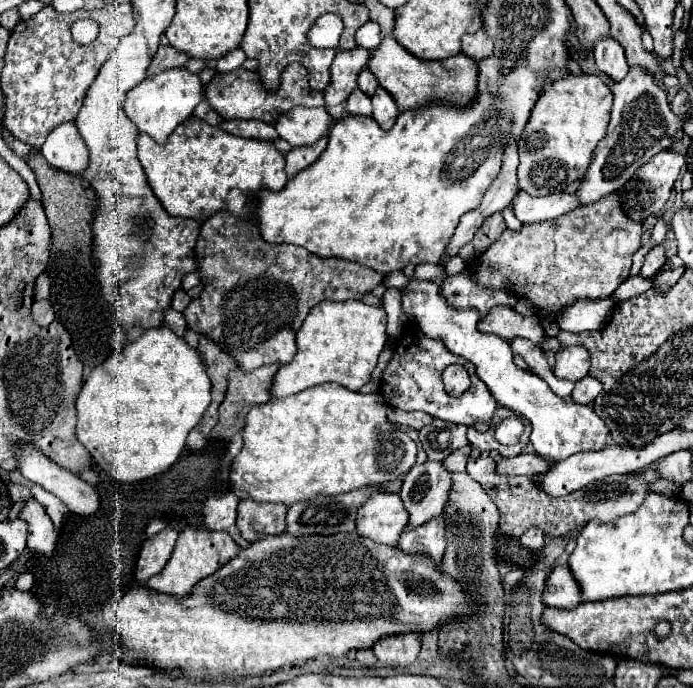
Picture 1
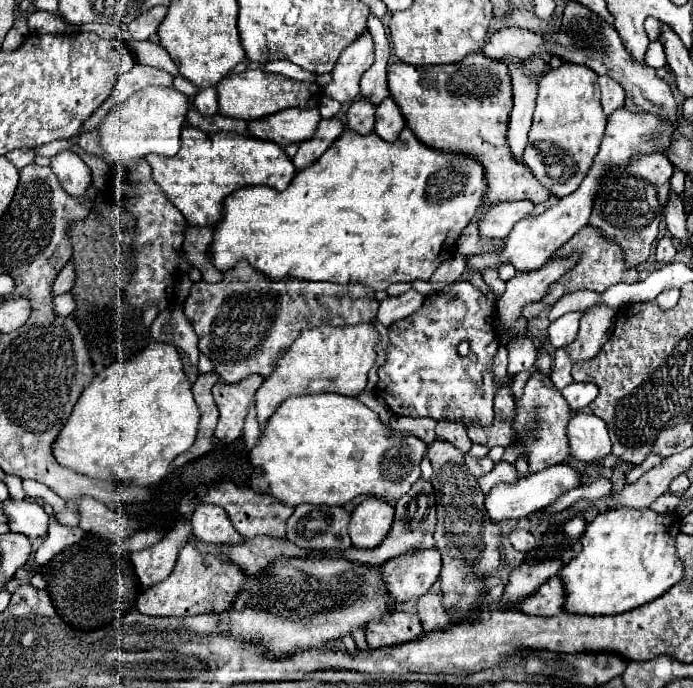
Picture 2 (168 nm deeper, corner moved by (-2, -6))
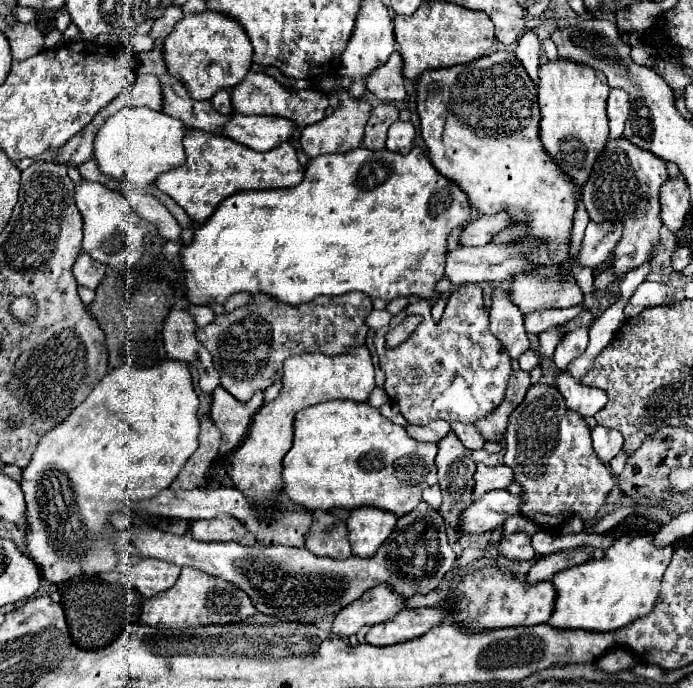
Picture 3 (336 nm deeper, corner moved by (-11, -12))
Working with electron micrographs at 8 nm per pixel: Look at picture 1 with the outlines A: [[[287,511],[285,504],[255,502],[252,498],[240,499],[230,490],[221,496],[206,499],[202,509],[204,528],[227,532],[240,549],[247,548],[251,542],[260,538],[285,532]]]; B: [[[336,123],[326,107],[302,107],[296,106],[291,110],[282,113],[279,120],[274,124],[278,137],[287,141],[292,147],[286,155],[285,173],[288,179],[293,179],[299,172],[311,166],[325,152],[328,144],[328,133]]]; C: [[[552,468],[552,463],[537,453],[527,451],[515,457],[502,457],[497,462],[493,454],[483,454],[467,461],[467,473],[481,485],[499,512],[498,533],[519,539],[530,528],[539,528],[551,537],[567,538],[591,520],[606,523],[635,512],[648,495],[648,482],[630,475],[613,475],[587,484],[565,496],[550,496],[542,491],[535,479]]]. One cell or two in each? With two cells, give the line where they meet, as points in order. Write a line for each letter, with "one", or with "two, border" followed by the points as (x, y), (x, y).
A: two, border (240, 499), (236, 507), (236, 528), (250, 542)
B: two, border (327, 137), (324, 136), (311, 145), (292, 147)
C: two, border (497, 462), (496, 471), (499, 474), (522, 474), (534, 480)

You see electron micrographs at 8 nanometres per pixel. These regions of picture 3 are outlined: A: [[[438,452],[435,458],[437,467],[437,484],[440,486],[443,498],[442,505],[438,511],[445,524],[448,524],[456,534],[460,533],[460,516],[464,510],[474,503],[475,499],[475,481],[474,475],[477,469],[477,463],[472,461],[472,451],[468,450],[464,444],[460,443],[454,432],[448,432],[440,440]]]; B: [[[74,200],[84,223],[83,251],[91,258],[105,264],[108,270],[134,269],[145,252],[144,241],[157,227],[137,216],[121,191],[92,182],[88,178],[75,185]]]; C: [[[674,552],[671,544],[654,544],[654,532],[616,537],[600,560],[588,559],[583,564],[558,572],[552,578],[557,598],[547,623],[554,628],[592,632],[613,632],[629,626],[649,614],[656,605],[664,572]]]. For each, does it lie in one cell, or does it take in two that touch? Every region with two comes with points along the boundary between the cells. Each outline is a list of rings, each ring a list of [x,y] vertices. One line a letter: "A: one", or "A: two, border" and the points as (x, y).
A: one
B: one
C: one

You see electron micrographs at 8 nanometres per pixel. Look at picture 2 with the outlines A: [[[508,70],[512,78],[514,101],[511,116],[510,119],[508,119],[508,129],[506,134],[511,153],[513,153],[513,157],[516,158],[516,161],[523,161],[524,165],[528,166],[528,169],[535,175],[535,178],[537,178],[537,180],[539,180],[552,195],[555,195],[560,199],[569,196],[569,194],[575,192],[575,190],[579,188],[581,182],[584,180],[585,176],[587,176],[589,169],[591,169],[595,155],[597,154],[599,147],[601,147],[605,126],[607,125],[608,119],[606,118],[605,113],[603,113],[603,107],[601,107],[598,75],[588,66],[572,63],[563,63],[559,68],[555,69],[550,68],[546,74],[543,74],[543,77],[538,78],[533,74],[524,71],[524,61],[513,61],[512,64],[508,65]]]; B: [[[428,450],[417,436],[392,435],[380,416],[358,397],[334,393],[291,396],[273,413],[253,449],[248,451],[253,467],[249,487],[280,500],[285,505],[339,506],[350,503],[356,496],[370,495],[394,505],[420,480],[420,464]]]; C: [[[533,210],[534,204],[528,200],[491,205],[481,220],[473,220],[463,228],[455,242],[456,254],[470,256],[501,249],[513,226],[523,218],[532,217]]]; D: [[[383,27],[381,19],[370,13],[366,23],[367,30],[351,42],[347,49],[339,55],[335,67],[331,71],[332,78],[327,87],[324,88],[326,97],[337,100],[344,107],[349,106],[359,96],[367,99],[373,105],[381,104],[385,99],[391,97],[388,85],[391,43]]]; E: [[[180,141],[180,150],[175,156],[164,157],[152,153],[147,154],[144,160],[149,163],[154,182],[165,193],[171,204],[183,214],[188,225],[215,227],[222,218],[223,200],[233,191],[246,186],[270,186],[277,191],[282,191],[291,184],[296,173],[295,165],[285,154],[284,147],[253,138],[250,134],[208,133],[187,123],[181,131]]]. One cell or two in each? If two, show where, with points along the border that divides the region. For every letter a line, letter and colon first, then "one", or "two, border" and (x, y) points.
A: two, border (537, 78), (535, 105), (527, 132), (527, 141), (521, 157), (522, 160)
B: one
C: two, border (475, 222), (479, 236), (503, 239)
D: two, border (367, 29), (373, 38), (374, 56), (372, 63), (362, 74), (359, 81), (360, 95)
E: one

